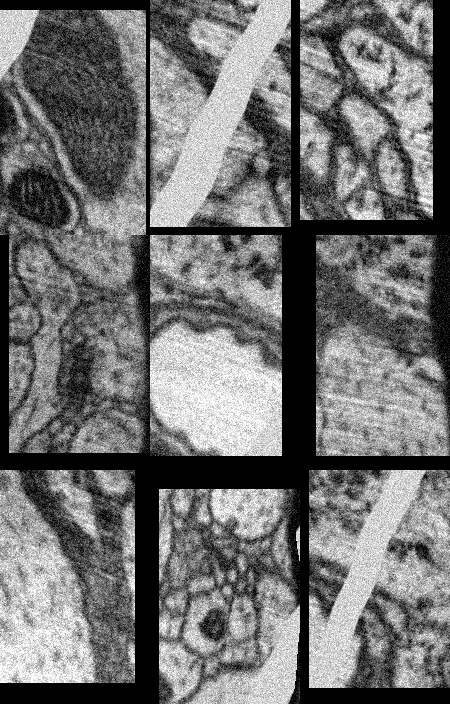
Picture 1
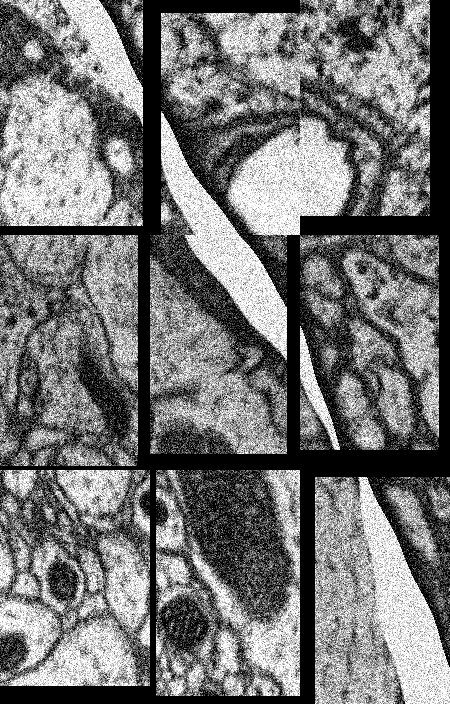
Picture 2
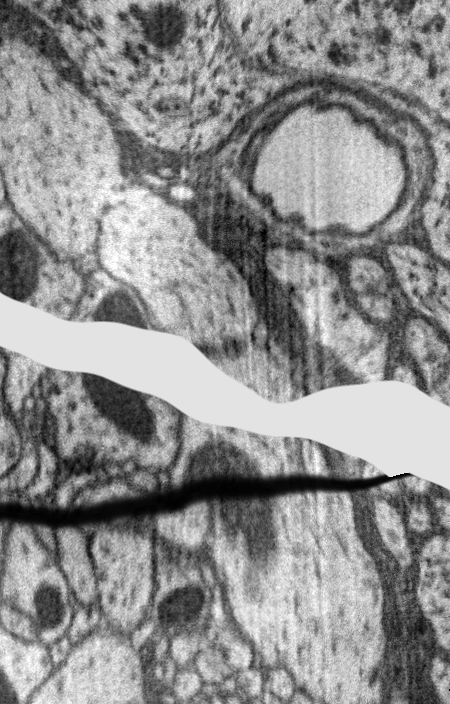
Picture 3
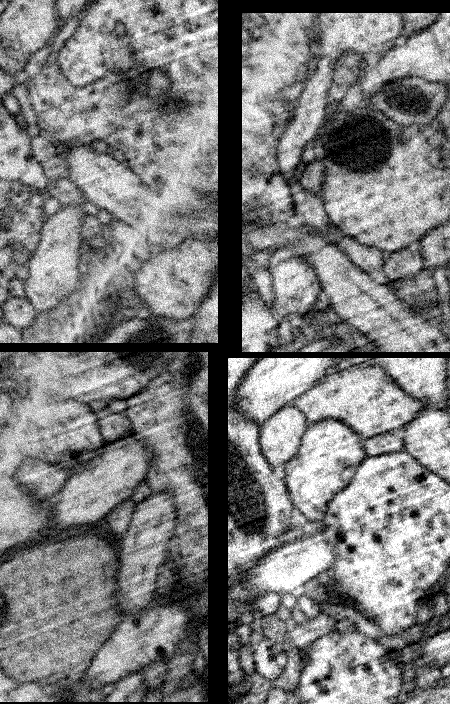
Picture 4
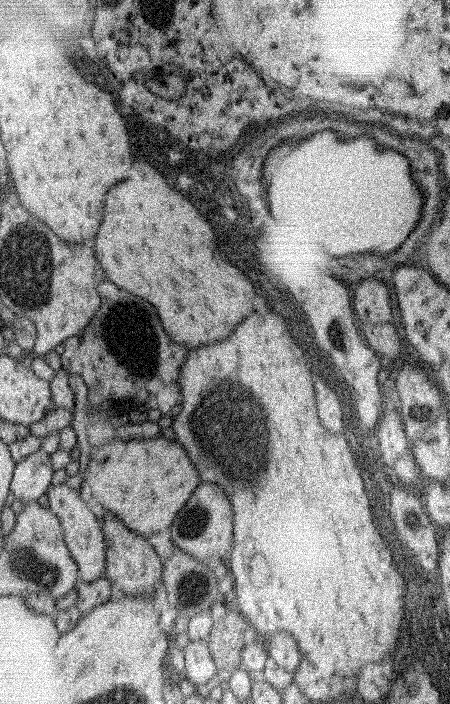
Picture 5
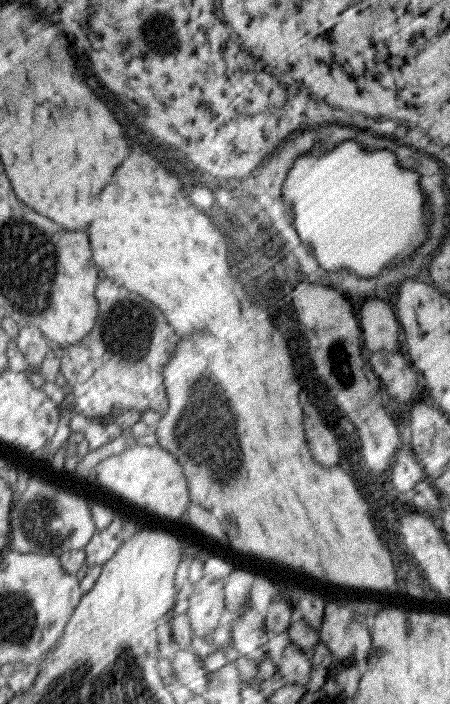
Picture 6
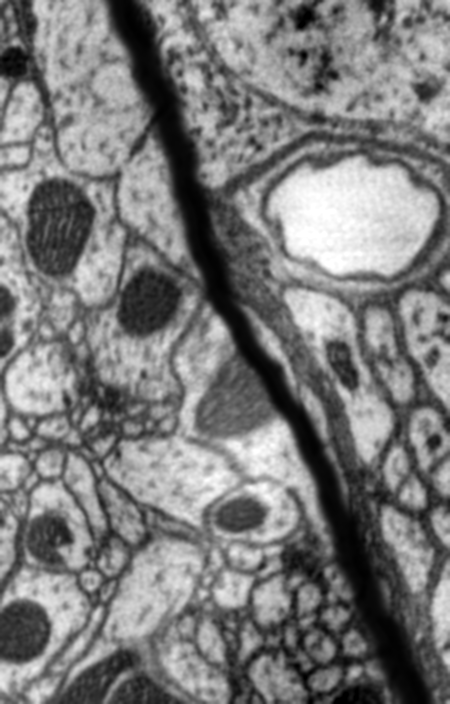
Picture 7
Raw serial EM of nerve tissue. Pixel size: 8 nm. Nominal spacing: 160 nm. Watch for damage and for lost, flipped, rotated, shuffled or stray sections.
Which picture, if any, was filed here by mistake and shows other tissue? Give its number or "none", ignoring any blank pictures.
4

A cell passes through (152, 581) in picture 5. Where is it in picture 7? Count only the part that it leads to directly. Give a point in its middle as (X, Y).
(126, 518)

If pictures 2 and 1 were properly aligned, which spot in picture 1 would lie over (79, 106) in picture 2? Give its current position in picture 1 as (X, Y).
(405, 330)

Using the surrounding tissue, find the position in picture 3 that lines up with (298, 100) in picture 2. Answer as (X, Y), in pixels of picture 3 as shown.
(290, 70)

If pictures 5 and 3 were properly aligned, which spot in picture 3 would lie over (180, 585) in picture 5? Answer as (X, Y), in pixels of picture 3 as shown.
(172, 574)

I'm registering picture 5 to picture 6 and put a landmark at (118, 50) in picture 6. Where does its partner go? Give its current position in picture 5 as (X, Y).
(131, 32)

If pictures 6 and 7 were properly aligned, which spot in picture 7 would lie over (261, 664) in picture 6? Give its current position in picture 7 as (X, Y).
(275, 658)

